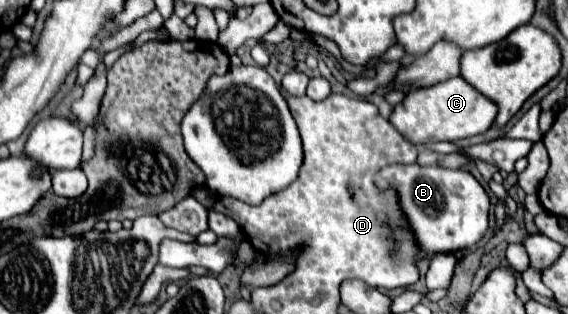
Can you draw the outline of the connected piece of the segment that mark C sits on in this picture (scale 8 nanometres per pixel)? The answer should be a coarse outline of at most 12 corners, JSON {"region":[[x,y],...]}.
{"region":[[461,76],[409,92],[389,122],[413,144],[487,132],[497,104]]}

